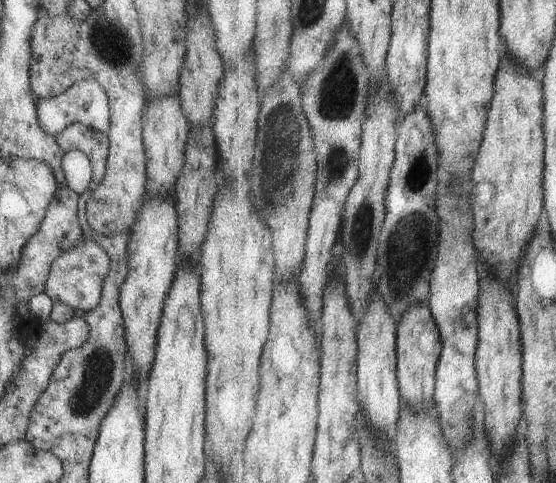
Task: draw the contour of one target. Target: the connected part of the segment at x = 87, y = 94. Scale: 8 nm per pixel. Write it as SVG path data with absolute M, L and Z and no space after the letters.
M93 78L73 82L65 91L53 97L39 98L35 100L35 104L37 121L41 131L52 136L75 122L104 134L109 125L108 97Z

